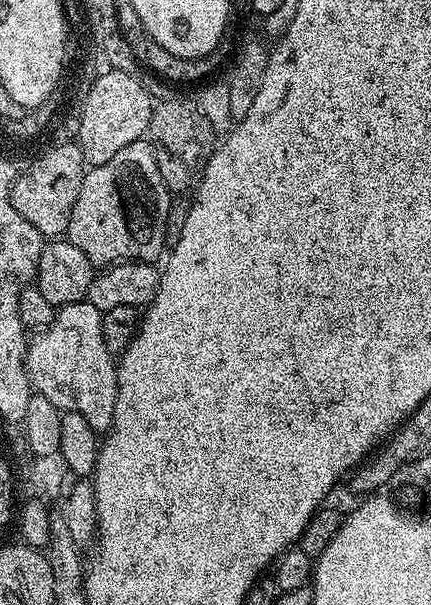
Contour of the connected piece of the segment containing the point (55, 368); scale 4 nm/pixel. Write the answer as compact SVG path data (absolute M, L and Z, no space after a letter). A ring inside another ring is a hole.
M89 301L74 302L71 306L58 307L55 319L44 328L43 334L30 339L27 344L27 375L31 389L36 394L45 396L61 412L77 412L89 420L89 428L96 432L111 429L117 404L117 358L105 344L103 335L103 311L93 308Z

